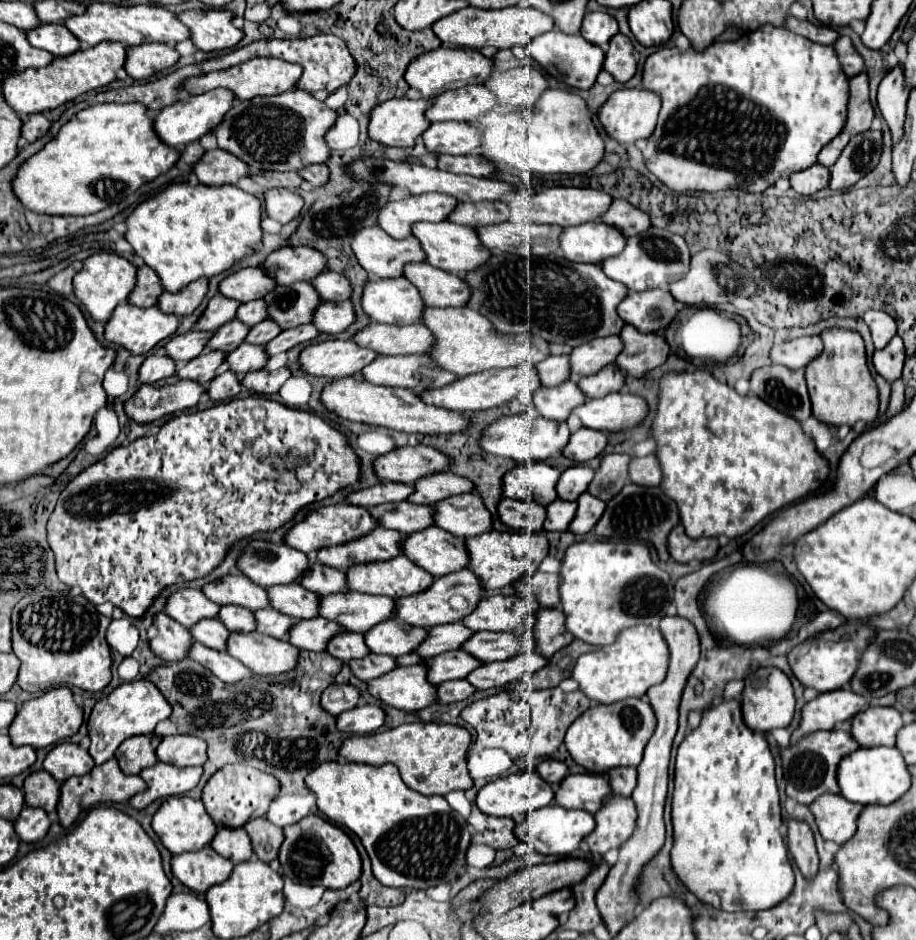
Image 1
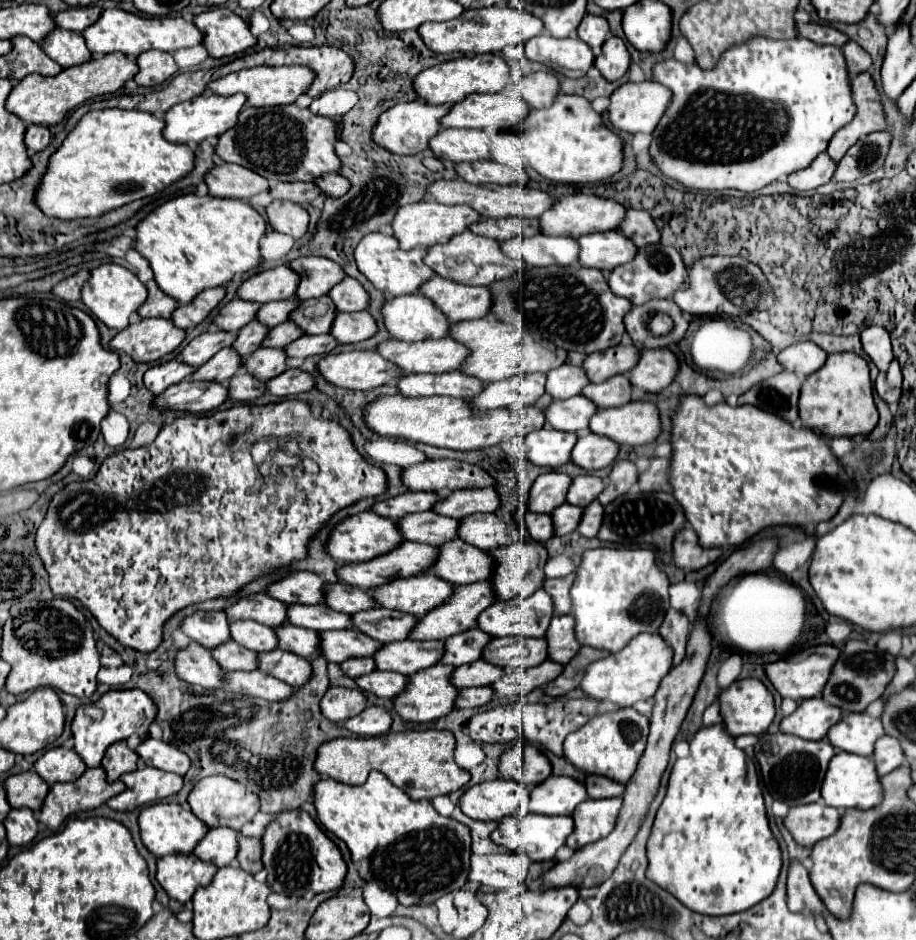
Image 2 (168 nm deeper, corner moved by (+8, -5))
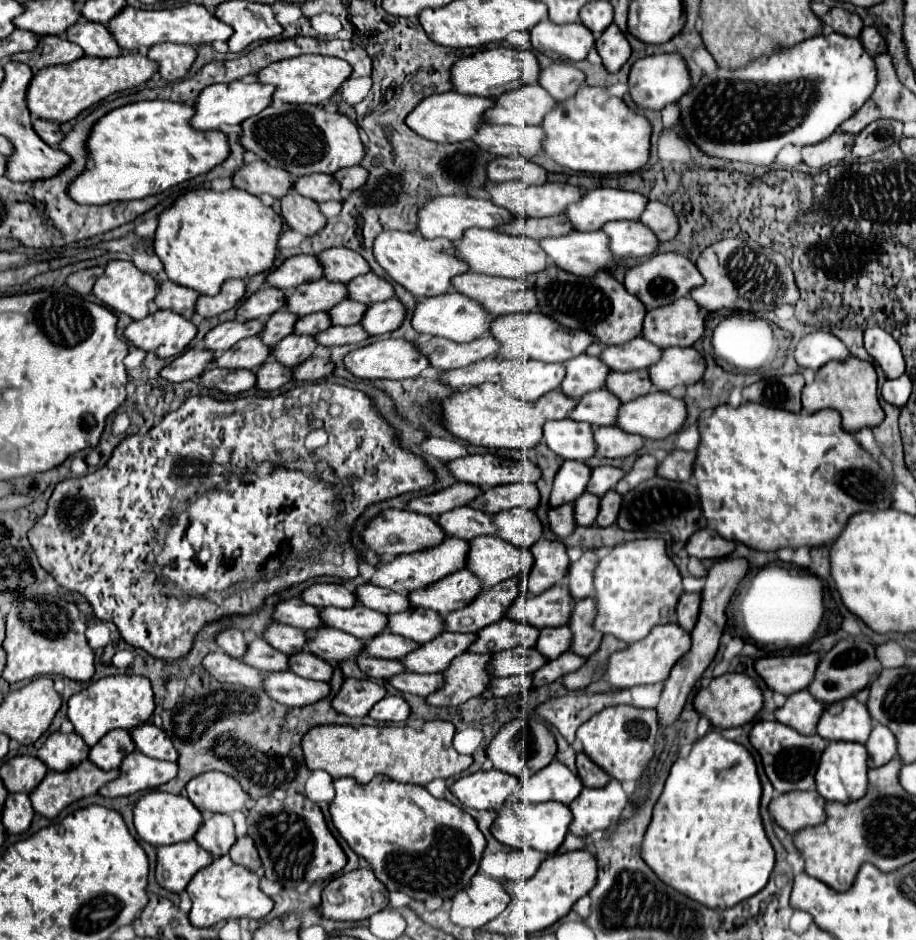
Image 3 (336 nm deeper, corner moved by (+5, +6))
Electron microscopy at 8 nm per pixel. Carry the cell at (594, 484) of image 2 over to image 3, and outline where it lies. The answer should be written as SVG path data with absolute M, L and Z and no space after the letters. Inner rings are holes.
M599 466L593 470L591 480L587 484L587 492L595 494L595 496L603 496L603 492L615 488L615 484L625 476L623 468L615 468L615 466Z

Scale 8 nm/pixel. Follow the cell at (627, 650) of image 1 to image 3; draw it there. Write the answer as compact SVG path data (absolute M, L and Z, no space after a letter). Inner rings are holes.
M669 622L669 624L663 624L663 626L655 626L647 638L631 644L629 648L625 648L621 652L615 652L609 658L607 680L615 688L633 688L633 686L639 686L639 684L661 682L669 676L675 662L683 654L689 652L689 648L691 648L691 634L685 632L679 624Z

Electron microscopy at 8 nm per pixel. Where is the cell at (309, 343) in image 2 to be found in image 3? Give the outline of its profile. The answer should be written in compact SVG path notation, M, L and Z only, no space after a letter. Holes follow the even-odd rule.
M331 326L327 332L319 332L315 336L323 346L343 346L343 344L359 344L369 338L369 334L357 326Z

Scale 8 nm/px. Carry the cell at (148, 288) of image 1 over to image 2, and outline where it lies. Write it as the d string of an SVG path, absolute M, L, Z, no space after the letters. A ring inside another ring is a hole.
M156 283L148 285L148 297L144 301L144 305L138 309L140 317L164 317L168 319L170 313L176 309L176 301L172 297L168 297L166 293L160 291L160 287Z

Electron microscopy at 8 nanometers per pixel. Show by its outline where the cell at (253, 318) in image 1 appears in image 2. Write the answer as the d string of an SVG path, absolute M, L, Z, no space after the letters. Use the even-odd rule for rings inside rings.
M274 301L274 303L264 303L256 311L256 321L260 321L266 327L276 327L288 319L288 315L296 309L296 301Z

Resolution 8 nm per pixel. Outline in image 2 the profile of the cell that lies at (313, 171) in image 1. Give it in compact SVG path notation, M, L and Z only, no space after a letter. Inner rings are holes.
M338 173L322 175L322 177L314 179L314 183L316 183L316 187L320 187L320 191L322 191L326 197L340 197L340 195L344 195L344 193L348 191L348 187L350 187L350 183L348 183L344 177L340 177Z

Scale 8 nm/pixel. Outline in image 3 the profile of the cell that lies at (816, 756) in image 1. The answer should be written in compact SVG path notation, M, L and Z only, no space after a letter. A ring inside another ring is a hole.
M759 720L749 732L749 742L761 754L765 774L771 780L773 788L783 794L791 790L813 790L815 788L815 770L821 758L821 752L827 742L821 736L803 736L793 728L779 724L775 720Z

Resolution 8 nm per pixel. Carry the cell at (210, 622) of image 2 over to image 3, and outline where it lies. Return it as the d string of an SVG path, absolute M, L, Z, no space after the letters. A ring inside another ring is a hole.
M225 628L219 636L217 636L217 644L219 648L231 656L231 658L243 658L247 652L247 640L243 638L243 632L237 628Z

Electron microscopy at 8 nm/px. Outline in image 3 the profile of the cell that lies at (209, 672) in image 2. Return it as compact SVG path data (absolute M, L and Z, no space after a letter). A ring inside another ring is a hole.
M211 652L205 656L203 666L219 682L241 684L241 686L247 686L253 690L263 690L263 672L245 664L243 660L229 658L223 652Z

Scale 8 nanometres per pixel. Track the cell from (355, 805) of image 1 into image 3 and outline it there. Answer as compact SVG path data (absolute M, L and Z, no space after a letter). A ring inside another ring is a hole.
M381 776L365 786L359 786L353 782L353 778L337 778L335 792L335 800L329 806L335 828L347 840L353 852L369 860L375 876L389 890L405 892L415 900L427 900L429 896L451 900L459 890L469 888L467 884L471 884L471 878L477 874L487 842L473 816L463 808L443 798L433 798L423 786L391 782Z

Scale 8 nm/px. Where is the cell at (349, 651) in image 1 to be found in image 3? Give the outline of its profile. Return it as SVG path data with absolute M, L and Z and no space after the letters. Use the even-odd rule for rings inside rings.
M363 656L363 660L357 660L359 668L375 680L389 680L397 674L407 672L407 668L401 662L393 662L393 660L379 660L379 658L371 658L371 656Z

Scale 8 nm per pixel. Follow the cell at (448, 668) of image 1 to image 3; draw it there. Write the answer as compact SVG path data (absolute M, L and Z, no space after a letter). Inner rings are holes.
M513 648L499 654L493 654L491 660L491 672L493 676L517 676L517 674L533 674L543 664L547 664L547 658L537 652L537 648Z

